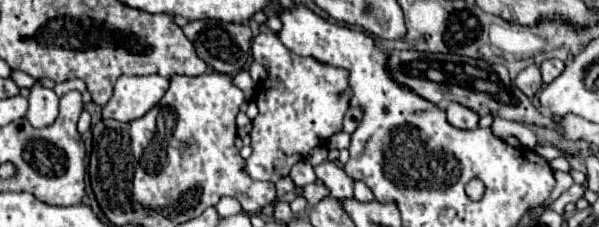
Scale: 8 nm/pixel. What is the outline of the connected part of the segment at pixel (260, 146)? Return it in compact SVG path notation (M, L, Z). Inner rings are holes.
M262 32L252 42L252 56L258 64L262 64L268 70L268 78L256 86L256 104L258 104L258 116L254 118L254 128L250 132L252 136L252 156L244 164L244 172L254 180L268 180L276 182L290 174L290 168L304 160L312 148L322 146L328 142L328 138L342 130L342 118L346 110L350 108L352 88L348 82L348 72L344 68L322 64L314 58L298 58L294 56L276 34Z

